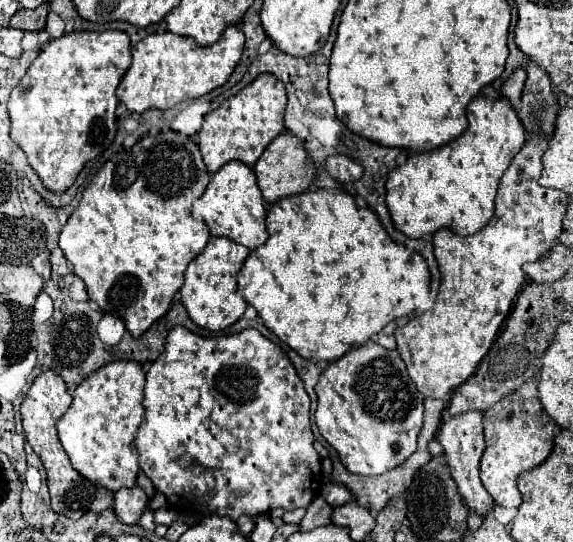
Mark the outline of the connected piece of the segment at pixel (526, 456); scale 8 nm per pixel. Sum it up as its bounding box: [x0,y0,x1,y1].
[481,378,557,508]

